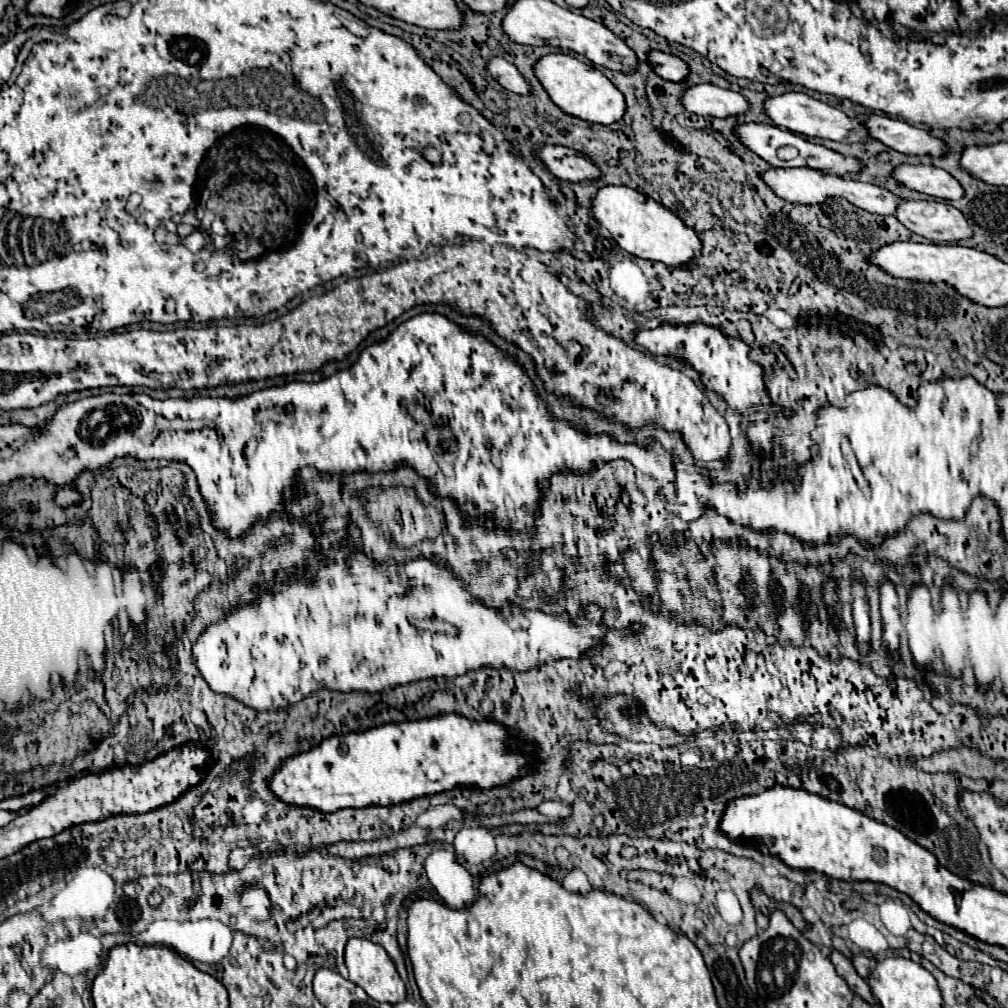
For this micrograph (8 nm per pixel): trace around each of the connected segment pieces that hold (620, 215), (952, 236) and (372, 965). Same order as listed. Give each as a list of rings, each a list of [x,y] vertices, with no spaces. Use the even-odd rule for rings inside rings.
[[[605,185],[597,189],[595,197],[591,199],[591,217],[611,233],[613,241],[621,249],[641,259],[679,267],[697,257],[701,249],[701,241],[697,239],[695,231],[687,227],[673,211],[625,185]]]
[[[903,201],[895,217],[917,235],[933,243],[951,243],[971,237],[971,227],[963,213],[939,201]]]
[[[349,939],[345,947],[345,965],[349,969],[349,981],[359,985],[371,999],[387,1001],[391,1005],[405,999],[405,983],[401,981],[391,957],[377,943],[369,939]]]

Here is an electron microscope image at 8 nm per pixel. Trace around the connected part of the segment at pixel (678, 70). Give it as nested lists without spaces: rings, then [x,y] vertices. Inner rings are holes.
[[[649,51],[647,61],[649,61],[651,69],[661,79],[667,79],[667,81],[683,81],[685,75],[689,73],[687,65],[675,55],[667,55],[667,53],[661,53],[661,51]]]

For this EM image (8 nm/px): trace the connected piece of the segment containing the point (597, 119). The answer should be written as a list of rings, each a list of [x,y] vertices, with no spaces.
[[[555,53],[555,55],[545,55],[533,65],[533,73],[551,97],[551,101],[567,115],[579,117],[589,123],[601,123],[601,125],[611,125],[619,121],[625,113],[625,99],[621,91],[593,65],[583,63],[571,55],[565,53]]]

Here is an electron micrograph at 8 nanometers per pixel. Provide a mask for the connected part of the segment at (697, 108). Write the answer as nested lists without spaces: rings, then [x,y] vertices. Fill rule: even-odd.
[[[701,83],[681,91],[681,103],[689,113],[729,117],[739,115],[749,109],[747,99],[741,93],[715,87],[711,83]]]

